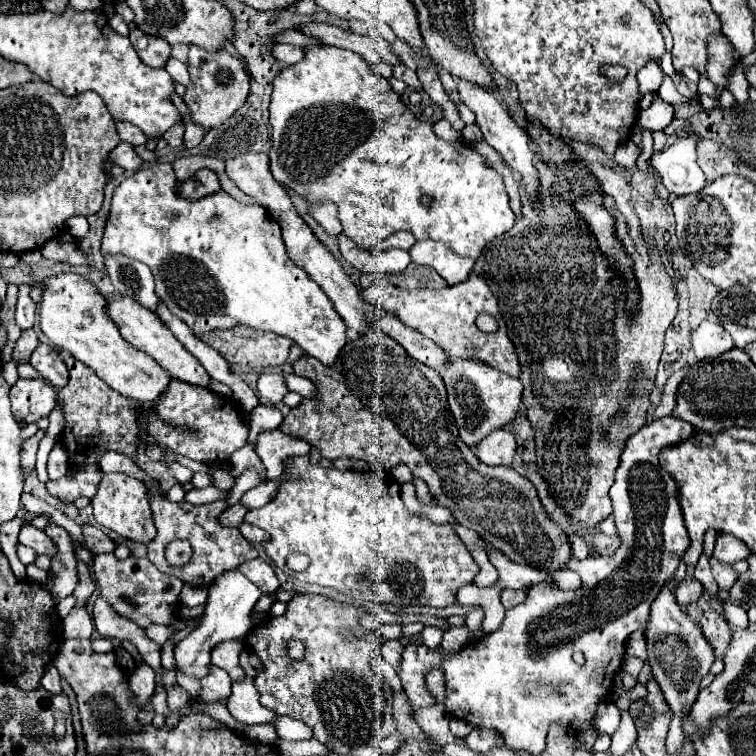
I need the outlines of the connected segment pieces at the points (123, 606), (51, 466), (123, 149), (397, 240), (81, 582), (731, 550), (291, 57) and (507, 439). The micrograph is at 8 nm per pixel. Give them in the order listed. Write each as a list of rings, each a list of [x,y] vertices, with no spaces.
[[[96,555],[94,559],[94,579],[100,589],[100,595],[106,599],[106,603],[122,617],[134,621],[140,629],[146,629],[152,623],[172,623],[174,619],[180,619],[180,589],[182,581],[164,575],[148,563],[148,559],[140,557],[128,557],[124,561],[110,555]]]
[[[55,445],[48,457],[48,475],[50,479],[60,479],[68,471],[68,455],[61,445]]]
[[[120,143],[120,145],[112,151],[110,159],[112,159],[114,165],[120,165],[120,167],[124,167],[124,169],[130,171],[130,173],[132,173],[132,171],[138,171],[138,169],[144,165],[144,161],[136,155],[136,151],[132,149],[130,143]]]
[[[396,233],[396,235],[390,235],[388,239],[384,239],[384,241],[378,245],[378,251],[386,251],[386,249],[390,249],[390,247],[398,247],[398,249],[408,251],[414,243],[416,243],[416,239],[414,239],[410,233]]]
[[[78,561],[76,563],[76,571],[78,571],[78,583],[76,583],[76,591],[72,593],[76,599],[90,599],[92,593],[94,593],[94,579],[90,575],[90,569],[84,561]]]
[[[720,533],[716,539],[716,547],[714,547],[714,557],[720,561],[740,561],[740,559],[748,559],[750,551],[748,547],[736,539],[730,533]]]
[[[280,43],[274,47],[274,57],[276,61],[280,63],[288,63],[288,65],[294,65],[298,63],[300,59],[304,59],[304,47],[296,47],[296,45],[288,45],[288,43]]]
[[[500,429],[500,431],[494,431],[492,435],[488,435],[486,439],[482,439],[474,447],[474,453],[486,465],[510,467],[514,461],[516,449],[518,449],[518,443],[516,443],[514,433],[510,429]]]

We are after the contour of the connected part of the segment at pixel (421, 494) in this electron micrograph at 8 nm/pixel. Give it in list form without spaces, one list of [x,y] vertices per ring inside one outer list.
[[[412,479],[412,483],[416,485],[416,497],[418,497],[422,503],[434,503],[432,493],[428,491],[428,485],[426,485],[422,479]]]

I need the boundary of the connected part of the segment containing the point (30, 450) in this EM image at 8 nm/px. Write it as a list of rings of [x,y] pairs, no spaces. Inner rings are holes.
[[[38,431],[34,437],[30,437],[30,439],[26,439],[24,443],[22,443],[22,449],[20,449],[20,465],[22,465],[22,471],[28,475],[28,473],[32,473],[32,469],[34,469],[34,463],[36,463],[36,451],[38,451],[38,443],[40,443],[40,439],[42,439],[42,431]]]

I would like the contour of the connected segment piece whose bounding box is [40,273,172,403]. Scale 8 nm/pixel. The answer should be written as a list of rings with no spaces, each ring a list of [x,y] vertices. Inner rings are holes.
[[[66,273],[44,281],[44,295],[40,305],[40,327],[54,347],[68,351],[78,361],[86,363],[96,375],[106,381],[122,397],[136,401],[160,401],[172,377],[148,353],[138,351],[122,339],[116,323],[106,315],[106,297],[94,283],[82,275]]]

